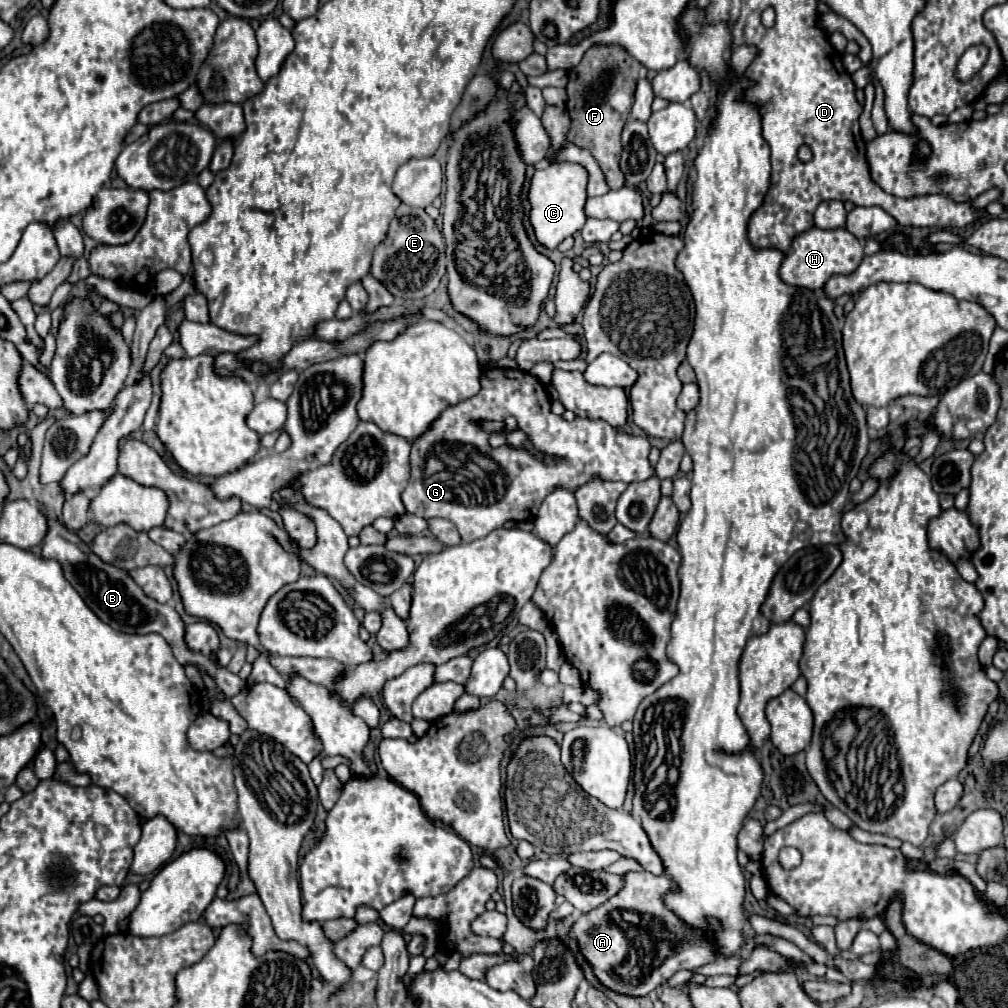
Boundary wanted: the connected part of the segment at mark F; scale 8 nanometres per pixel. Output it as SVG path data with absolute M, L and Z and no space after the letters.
M592 46L584 52L582 62L568 70L568 114L572 118L572 126L568 132L568 140L580 148L588 148L596 162L600 164L606 184L610 190L618 190L624 186L624 176L618 168L620 162L620 134L628 120L632 106L612 104L612 98L618 96L634 96L636 82L640 74L640 64L620 46Z

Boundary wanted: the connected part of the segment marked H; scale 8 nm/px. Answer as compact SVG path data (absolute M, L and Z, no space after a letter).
M810 228L808 232L794 238L792 252L784 258L780 266L780 278L792 286L822 290L824 284L830 280L830 276L854 272L860 266L862 258L864 258L862 242L856 236L852 236L846 228L838 228L838 230Z

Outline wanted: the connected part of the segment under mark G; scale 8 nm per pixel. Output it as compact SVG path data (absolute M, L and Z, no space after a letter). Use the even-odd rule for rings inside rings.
M490 366L482 372L480 380L482 388L474 398L446 408L432 428L414 440L410 454L412 474L402 494L410 514L446 518L456 524L462 542L472 542L488 536L494 528L502 528L506 522L534 520L538 514L538 496L542 504L558 488L576 492L592 478L630 484L654 476L654 468L648 462L650 442L644 436L626 434L618 428L612 430L604 420L576 418L568 422L552 414L546 386L530 372ZM508 416L516 418L518 428L526 432L538 452L558 460L548 464L538 460L534 452L510 444L492 448L482 422L502 422Z

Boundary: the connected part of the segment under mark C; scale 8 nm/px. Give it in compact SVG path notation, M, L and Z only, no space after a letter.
M572 162L550 164L548 168L534 172L530 180L530 190L528 190L530 224L534 228L536 240L544 248L554 250L566 236L572 236L584 226L586 222L586 214L584 214L586 184L588 184L586 170L580 164L572 164Z

